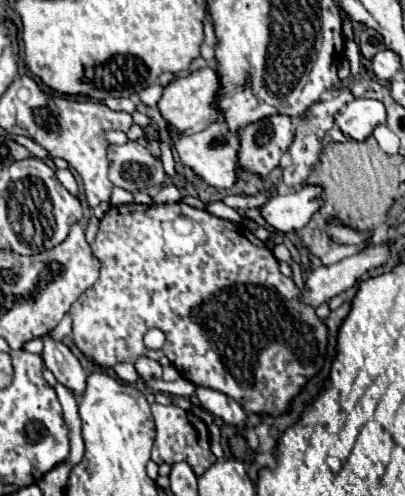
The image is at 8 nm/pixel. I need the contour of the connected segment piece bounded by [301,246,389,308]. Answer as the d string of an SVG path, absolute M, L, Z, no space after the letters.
M373 246L363 248L355 256L343 258L341 262L329 268L319 266L309 274L305 288L301 290L301 300L313 308L329 302L333 296L351 288L367 270L385 264L387 254L389 254L387 246Z

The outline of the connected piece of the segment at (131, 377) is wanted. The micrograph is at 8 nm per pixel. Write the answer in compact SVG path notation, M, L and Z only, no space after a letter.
M129 362L115 364L113 370L115 370L115 374L117 374L121 380L125 380L125 382L137 382L137 380L139 380L139 374L135 372L135 366L129 364Z

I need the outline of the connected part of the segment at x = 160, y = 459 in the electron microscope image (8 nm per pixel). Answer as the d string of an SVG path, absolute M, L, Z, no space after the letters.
M153 404L151 406L155 424L157 424L157 438L155 438L155 446L153 446L153 454L151 460L155 464L175 464L181 460L189 460L189 462L199 462L201 458L201 470L195 470L197 476L201 476L213 462L215 456L209 452L209 432L203 420L199 420L195 414L177 408L177 406L161 406L161 404Z

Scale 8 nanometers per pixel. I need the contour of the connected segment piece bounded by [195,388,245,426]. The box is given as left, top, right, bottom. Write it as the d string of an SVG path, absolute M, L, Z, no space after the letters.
M197 388L195 396L205 410L223 418L223 422L235 424L235 426L245 424L245 410L231 396L219 392L219 390L213 390L213 388Z

